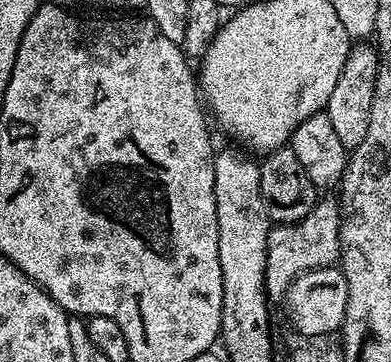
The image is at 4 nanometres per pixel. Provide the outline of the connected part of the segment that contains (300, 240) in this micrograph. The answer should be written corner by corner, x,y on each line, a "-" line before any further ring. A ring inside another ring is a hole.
318,200
316,207
303,219
289,225
274,224
269,230
265,292
270,298
284,298
285,292
299,275
312,269
328,269
341,255
341,207
336,200

